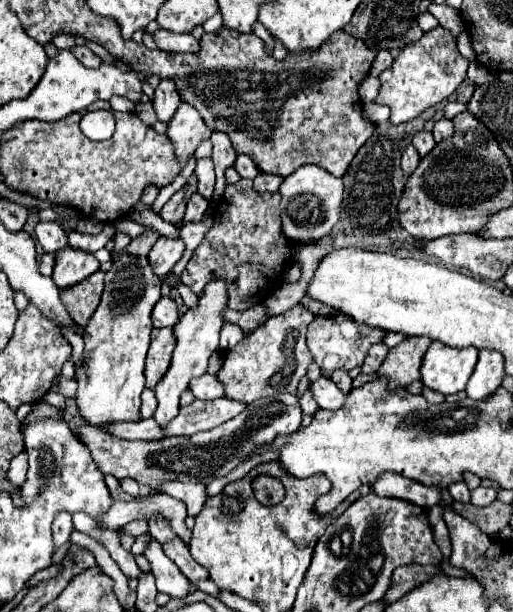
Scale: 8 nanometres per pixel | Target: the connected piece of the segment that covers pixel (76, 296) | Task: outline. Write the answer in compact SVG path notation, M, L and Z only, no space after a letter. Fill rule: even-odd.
M97 271L91 277L87 277L87 281L75 285L75 289L67 289L67 293L61 291L63 301L67 301L67 309L71 309L71 319L81 327L87 325L87 321L99 305L103 293L103 277L105 273Z

